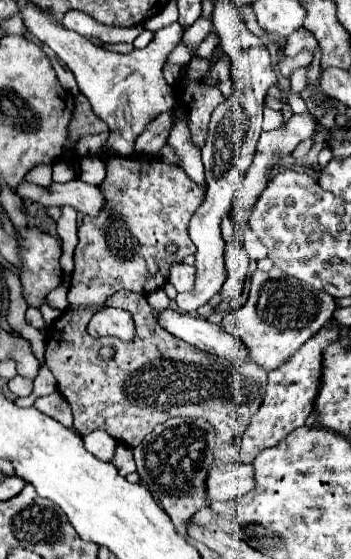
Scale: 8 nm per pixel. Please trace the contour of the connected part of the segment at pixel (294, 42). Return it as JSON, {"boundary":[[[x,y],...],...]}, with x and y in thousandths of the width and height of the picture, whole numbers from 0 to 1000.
{"boundary":[[[849,52],[843,59],[832,59],[821,70],[815,70],[815,81],[809,81],[809,98],[832,102],[843,98],[855,88],[883,88],[895,91],[906,81],[900,81],[900,70],[889,66],[889,59],[877,59],[877,52]]]}

